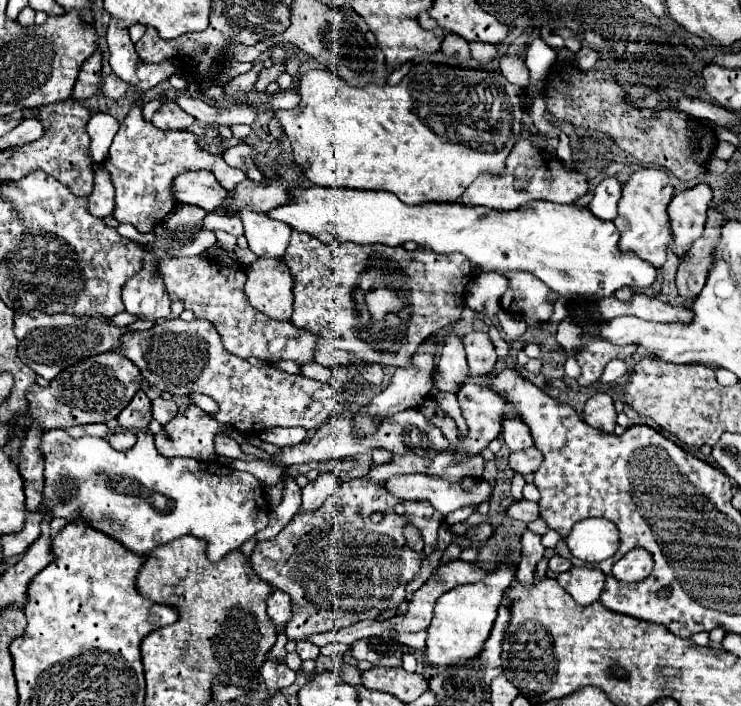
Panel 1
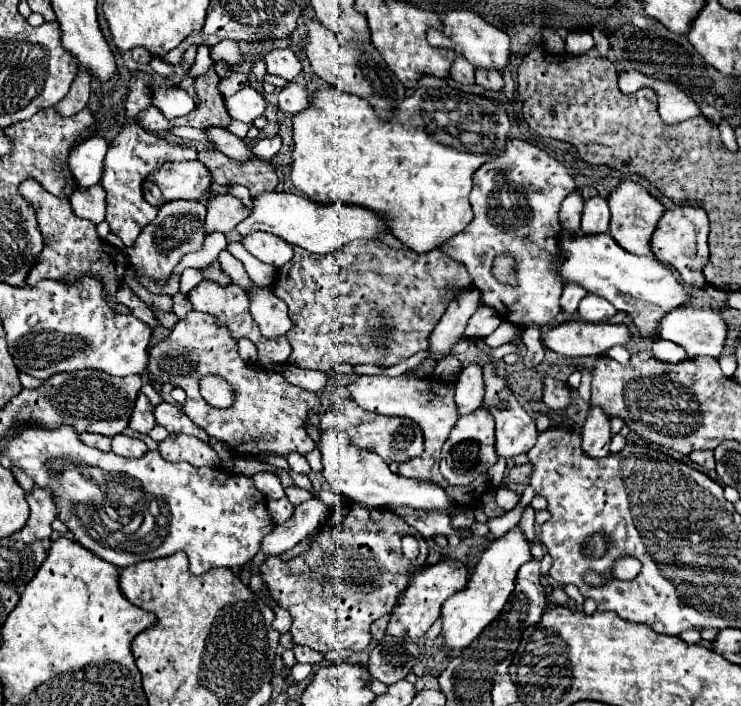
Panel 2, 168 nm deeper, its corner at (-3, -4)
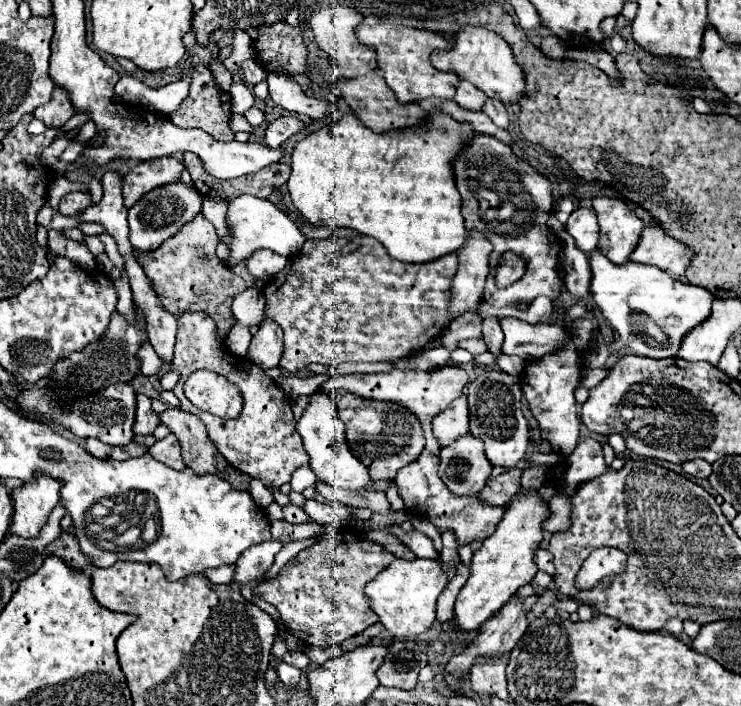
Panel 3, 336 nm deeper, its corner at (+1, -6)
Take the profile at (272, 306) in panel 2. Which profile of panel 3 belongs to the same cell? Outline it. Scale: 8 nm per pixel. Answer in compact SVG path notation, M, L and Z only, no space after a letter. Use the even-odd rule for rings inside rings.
M269 318L263 320L259 332L253 336L247 348L247 360L257 364L259 368L277 368L283 354L283 330Z

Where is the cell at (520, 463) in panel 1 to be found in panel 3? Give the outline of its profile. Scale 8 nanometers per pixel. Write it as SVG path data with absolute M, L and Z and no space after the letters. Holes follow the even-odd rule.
M511 468L497 478L491 478L483 490L477 494L481 502L491 506L505 506L521 488L521 470Z

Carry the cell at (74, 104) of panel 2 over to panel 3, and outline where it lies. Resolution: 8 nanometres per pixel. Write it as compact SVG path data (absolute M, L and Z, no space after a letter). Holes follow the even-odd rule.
M55 88L51 100L47 104L39 106L33 114L41 122L45 122L47 128L49 126L51 128L61 128L73 116L73 108L71 108L71 102L67 100L67 92L63 92L61 88Z

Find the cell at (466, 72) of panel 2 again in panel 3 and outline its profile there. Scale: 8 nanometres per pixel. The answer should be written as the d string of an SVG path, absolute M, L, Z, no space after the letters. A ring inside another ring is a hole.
M461 80L459 88L457 88L457 94L453 98L463 110L469 110L469 112L481 112L483 104L487 102L487 96L483 96L483 92L479 92L473 84L467 84L465 80Z

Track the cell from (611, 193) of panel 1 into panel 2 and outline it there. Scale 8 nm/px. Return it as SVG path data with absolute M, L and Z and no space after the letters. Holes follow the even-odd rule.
M593 196L593 198L585 200L583 218L581 218L583 234L601 234L601 232L607 232L609 220L611 220L611 212L609 212L607 198Z

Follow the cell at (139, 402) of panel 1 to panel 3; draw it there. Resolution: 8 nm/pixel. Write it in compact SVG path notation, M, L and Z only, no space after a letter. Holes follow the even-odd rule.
M137 394L137 418L135 418L135 434L153 434L153 430L159 426L159 414L151 408L151 398L145 394Z

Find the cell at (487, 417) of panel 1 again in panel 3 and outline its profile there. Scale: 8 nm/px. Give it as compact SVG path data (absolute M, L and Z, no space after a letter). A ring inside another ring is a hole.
M471 434L441 450L439 478L457 496L477 494L485 486L491 468L491 462L483 456L483 442Z

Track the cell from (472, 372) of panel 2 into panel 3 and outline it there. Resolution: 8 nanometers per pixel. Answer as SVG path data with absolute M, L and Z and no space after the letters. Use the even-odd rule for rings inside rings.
M461 396L459 400L453 400L453 404L435 416L433 420L433 434L441 448L449 446L457 438L465 436L469 432L467 428L467 398Z

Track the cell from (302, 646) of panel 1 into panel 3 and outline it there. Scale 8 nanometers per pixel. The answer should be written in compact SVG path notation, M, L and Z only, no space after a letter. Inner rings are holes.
M285 652L285 654L281 656L281 660L293 664L293 666L297 666L297 668L305 668L305 666L309 664L309 658L307 658L303 652Z

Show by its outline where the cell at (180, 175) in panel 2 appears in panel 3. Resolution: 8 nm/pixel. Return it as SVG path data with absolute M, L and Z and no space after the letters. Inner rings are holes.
M155 158L139 162L123 176L123 204L131 208L151 188L179 180L183 164L175 158Z

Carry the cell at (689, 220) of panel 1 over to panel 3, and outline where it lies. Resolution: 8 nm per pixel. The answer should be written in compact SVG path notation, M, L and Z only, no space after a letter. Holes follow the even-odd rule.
M653 224L643 230L641 240L637 248L631 252L629 260L657 266L673 276L685 276L691 256L693 256L691 248L667 236L659 224Z

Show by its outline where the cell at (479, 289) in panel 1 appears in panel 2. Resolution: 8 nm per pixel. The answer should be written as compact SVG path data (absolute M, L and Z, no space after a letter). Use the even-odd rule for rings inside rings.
M485 302L479 304L479 310L471 316L471 322L467 324L467 336L469 338L485 338L489 336L497 326L501 324L501 318L497 316L495 308L487 306Z

